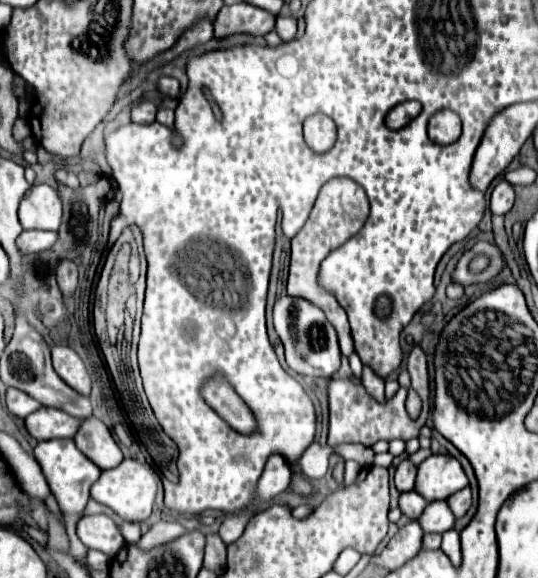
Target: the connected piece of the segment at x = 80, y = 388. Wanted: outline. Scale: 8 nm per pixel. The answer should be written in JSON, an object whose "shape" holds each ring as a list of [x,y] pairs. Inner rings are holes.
{"shape":[[[56,345],[52,347],[52,365],[54,371],[78,393],[90,395],[90,375],[72,347]]]}

